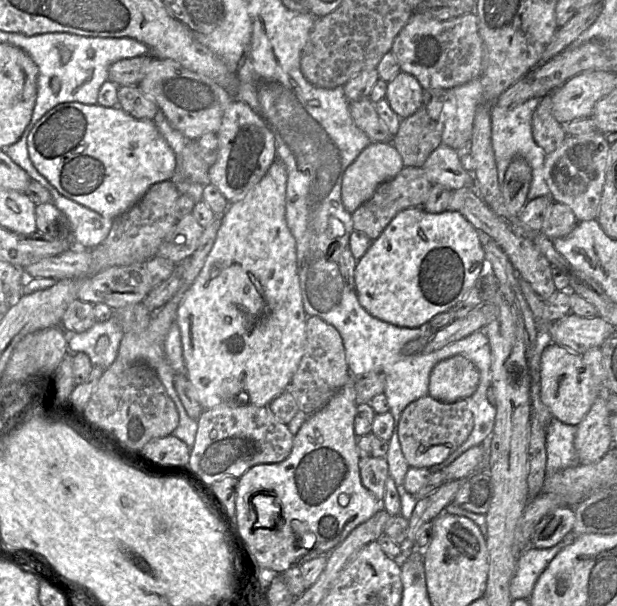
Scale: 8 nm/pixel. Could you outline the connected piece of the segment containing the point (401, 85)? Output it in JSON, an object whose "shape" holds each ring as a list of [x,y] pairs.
{"shape":[[[400,71],[387,82],[385,98],[400,119],[414,114],[422,105],[423,88],[411,74]]]}

